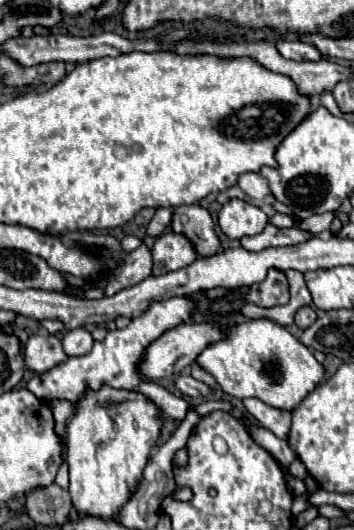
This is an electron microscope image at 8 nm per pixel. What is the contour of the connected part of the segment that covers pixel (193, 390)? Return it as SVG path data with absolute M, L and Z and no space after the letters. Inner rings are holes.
M181 374L181 376L177 376L175 386L177 386L185 396L191 396L191 398L195 398L195 396L207 396L207 394L213 392L207 384L195 380L195 378L189 376L189 374Z

